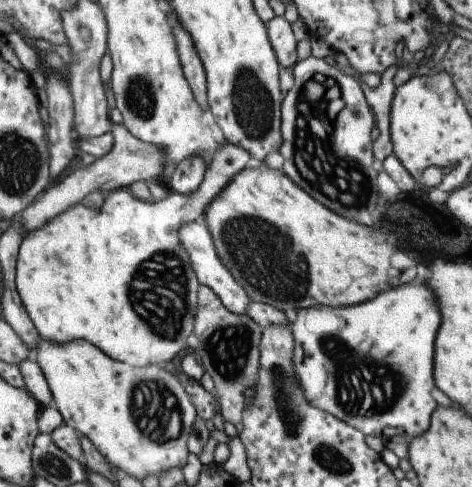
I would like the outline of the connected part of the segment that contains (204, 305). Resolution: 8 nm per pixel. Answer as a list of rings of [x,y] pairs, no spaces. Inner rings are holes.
[[[199,285],[196,294],[196,317],[193,334],[201,340],[201,347],[198,347],[196,351],[201,356],[200,365],[213,380],[214,389],[212,393],[215,395],[219,405],[218,411],[224,420],[233,423],[239,435],[243,431],[241,413],[244,409],[245,393],[256,383],[258,368],[260,367],[258,363],[258,346],[262,335],[262,328],[258,327],[248,316],[235,316],[231,314],[223,307],[209,287]]]

